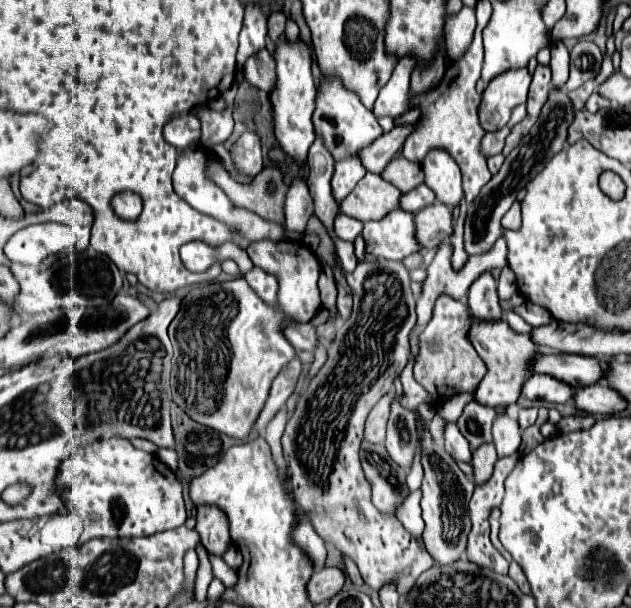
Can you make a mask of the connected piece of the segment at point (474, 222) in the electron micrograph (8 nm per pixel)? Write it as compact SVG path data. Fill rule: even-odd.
M552 90L536 126L532 126L532 130L522 138L522 142L506 156L500 172L490 178L490 182L480 190L478 198L470 204L468 216L466 216L466 230L464 230L464 246L468 254L480 254L488 250L488 246L492 246L496 238L500 238L502 216L508 212L508 208L516 200L516 194L520 192L520 188L524 188L544 168L548 158L552 158L566 146L568 126L572 118L574 118L574 108L568 96L560 90Z

